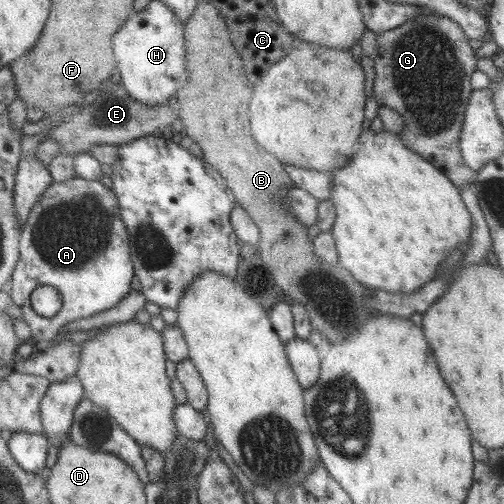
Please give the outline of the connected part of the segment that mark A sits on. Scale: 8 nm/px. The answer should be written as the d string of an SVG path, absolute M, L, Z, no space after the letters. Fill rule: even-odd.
M63 152L52 158L46 167L52 182L41 193L37 202L33 203L21 227L18 262L7 286L11 303L20 308L22 320L30 330L31 343L42 340L51 342L51 338L66 332L65 324L68 322L93 316L97 312L115 306L132 290L130 283L134 276L133 267L129 261L126 229L118 214L119 206L117 206L115 192L99 181L77 177L73 168L73 158ZM40 285L55 288L61 297L61 308L53 316L39 316L29 306L31 292Z

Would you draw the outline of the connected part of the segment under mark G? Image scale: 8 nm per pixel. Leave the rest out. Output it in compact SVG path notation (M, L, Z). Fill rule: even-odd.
M422 10L416 18L376 33L377 54L373 60L372 96L379 105L389 107L403 117L403 130L395 133L407 149L436 166L456 187L472 182L471 169L463 162L459 150L459 133L472 91L470 76L476 69L475 51L467 43L467 35L457 23L433 11Z

